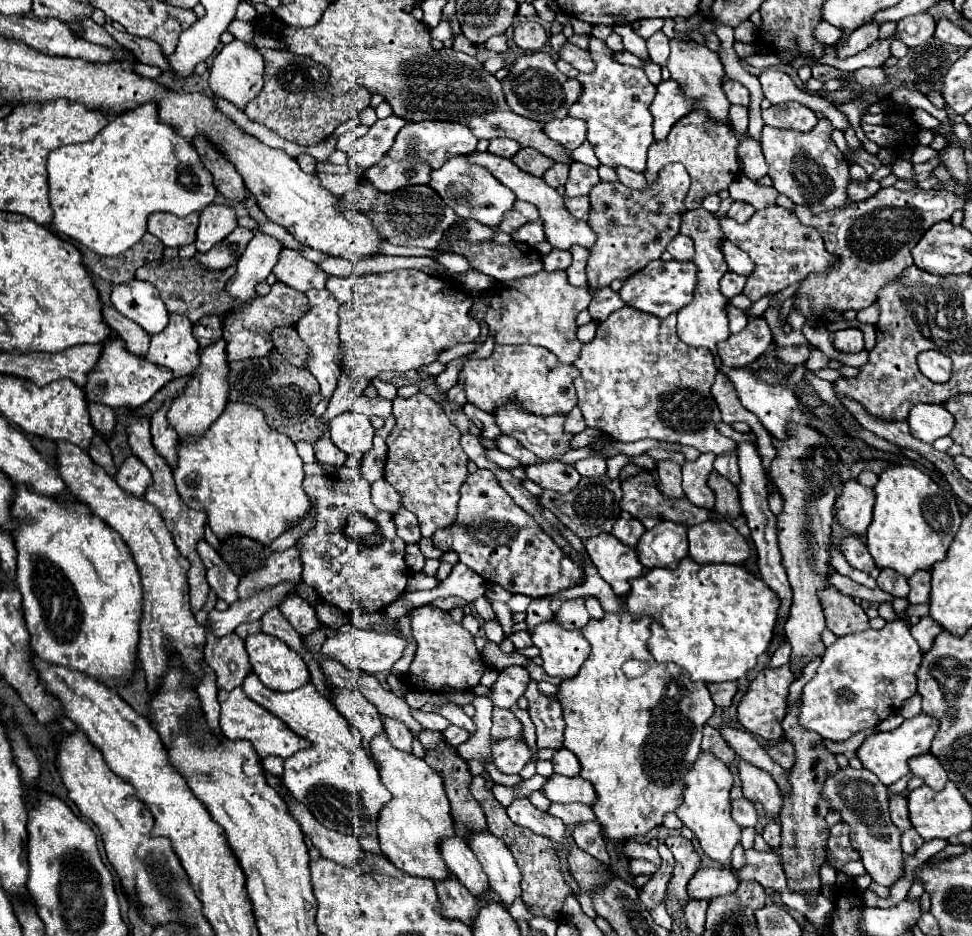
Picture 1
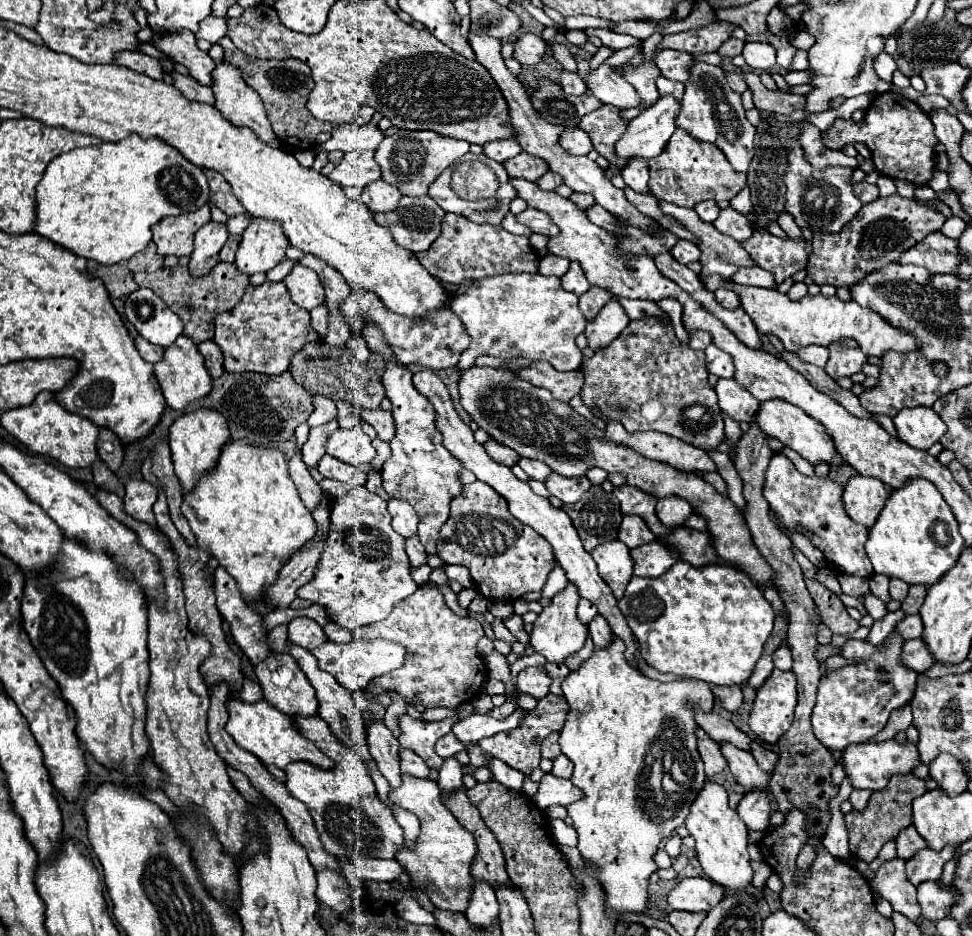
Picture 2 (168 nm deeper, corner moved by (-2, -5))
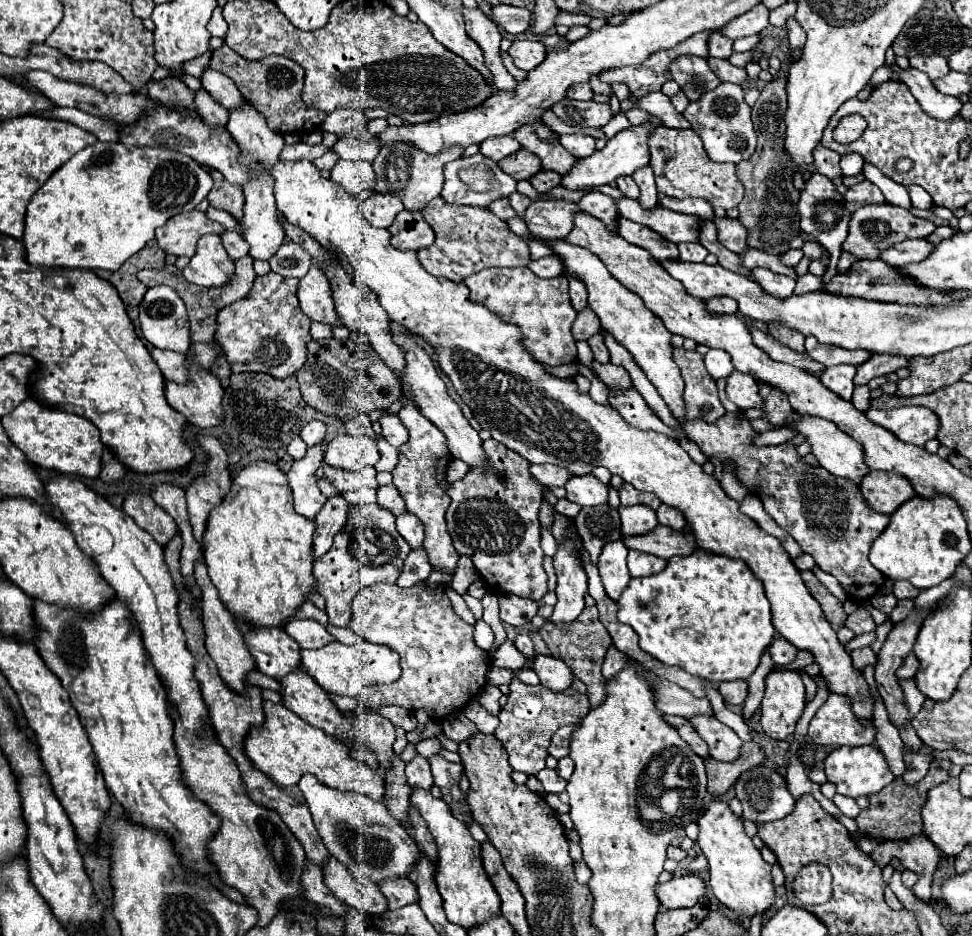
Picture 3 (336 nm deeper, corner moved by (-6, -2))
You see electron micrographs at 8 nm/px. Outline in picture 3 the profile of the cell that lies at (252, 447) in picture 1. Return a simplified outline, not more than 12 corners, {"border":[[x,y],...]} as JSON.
{"border":[[251,461],[209,513],[225,607],[279,627],[315,585],[315,521]]}

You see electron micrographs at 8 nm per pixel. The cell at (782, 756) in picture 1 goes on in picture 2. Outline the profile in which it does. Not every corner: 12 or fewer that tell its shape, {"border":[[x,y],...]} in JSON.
{"border":[[751,742],[751,754],[765,772],[777,764],[777,754]]}

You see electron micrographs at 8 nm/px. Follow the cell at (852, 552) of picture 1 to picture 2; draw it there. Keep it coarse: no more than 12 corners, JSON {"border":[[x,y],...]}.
{"border":[[773,454],[763,496],[779,528],[827,564],[873,576],[869,528],[845,514],[843,486]]}

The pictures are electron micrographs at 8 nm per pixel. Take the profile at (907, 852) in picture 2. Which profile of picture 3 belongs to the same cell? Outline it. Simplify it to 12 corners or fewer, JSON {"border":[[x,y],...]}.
{"border":[[921,833],[881,843],[871,853],[879,867],[897,857],[919,875],[913,893],[931,901],[937,847]]}

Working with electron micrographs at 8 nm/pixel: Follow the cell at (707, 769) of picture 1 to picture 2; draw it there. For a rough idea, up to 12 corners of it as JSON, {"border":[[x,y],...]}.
{"border":[[705,782],[685,826],[707,878],[753,880],[747,826],[725,788]]}

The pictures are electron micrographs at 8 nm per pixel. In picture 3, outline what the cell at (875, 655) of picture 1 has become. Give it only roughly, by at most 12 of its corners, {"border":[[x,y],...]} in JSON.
{"border":[[829,693],[809,723],[817,745],[871,745],[875,727]]}

